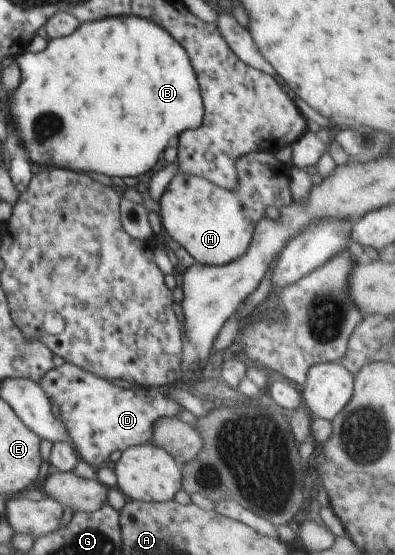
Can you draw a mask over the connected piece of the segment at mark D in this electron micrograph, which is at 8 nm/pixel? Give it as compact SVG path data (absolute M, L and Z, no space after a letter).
M67 362L46 372L38 383L51 404L59 407L61 420L69 430L70 442L79 459L95 469L107 461L114 450L123 452L126 448L150 443L153 422L159 418L177 417L184 410L167 396L167 387L121 388Z

